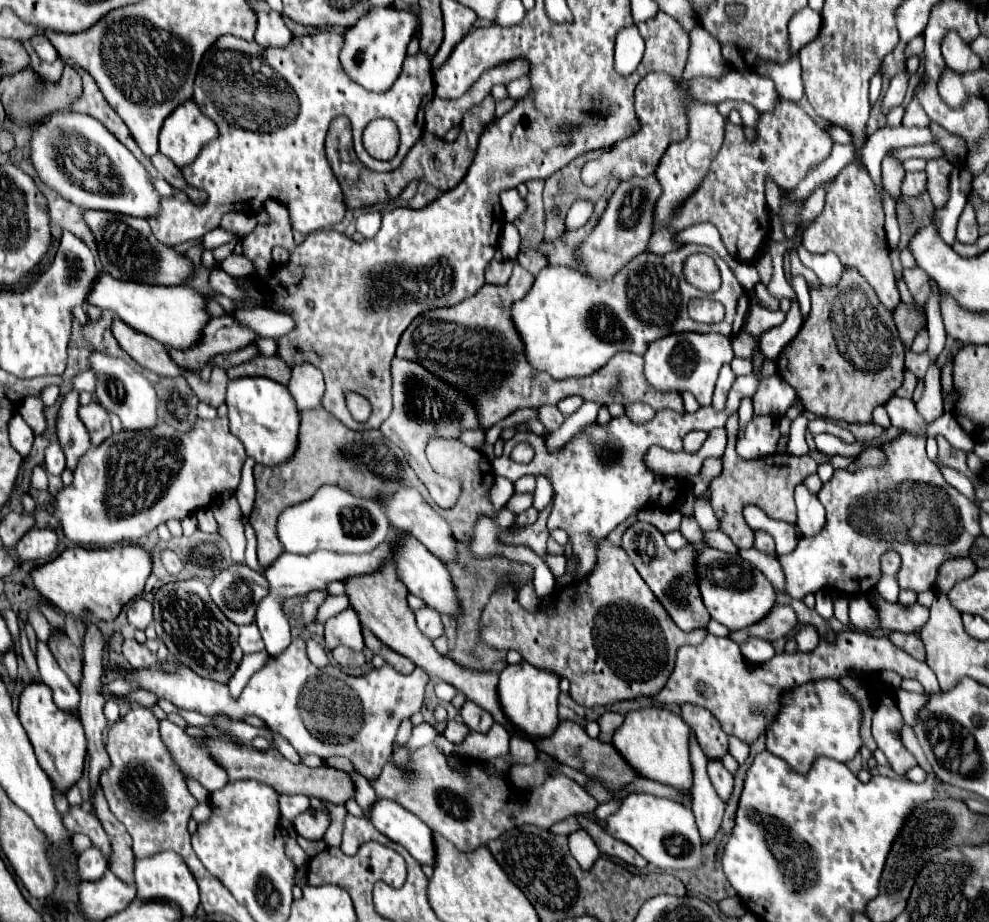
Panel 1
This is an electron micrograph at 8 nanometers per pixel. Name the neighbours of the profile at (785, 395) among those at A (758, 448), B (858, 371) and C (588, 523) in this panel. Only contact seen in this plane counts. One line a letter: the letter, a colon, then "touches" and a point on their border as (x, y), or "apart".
A: touches (767, 415)
B: touches (790, 386)
C: touches (762, 382)

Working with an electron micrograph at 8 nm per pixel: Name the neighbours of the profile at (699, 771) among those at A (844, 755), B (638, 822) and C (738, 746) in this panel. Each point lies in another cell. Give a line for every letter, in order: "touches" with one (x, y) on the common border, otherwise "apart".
A: apart
B: touches (697, 826)
C: apart

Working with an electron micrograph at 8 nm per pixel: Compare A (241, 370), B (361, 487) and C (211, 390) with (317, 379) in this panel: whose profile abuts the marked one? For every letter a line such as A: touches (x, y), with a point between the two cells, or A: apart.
A: touches (289, 375)
B: touches (310, 407)
C: apart

